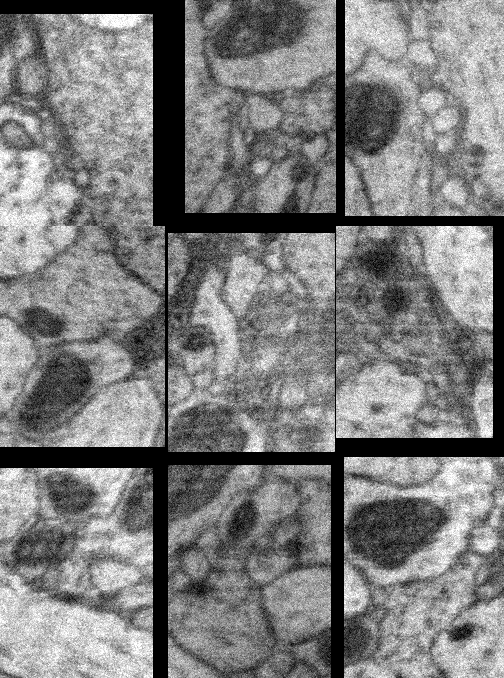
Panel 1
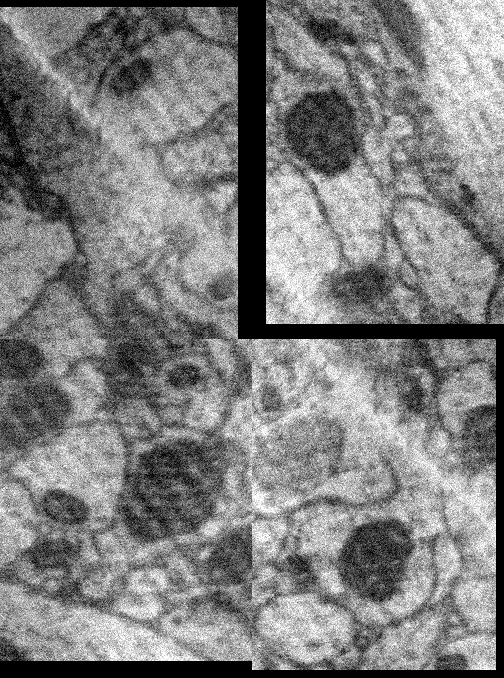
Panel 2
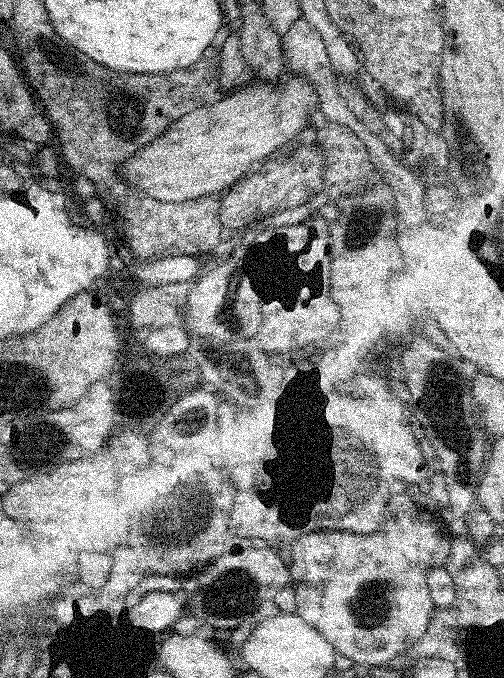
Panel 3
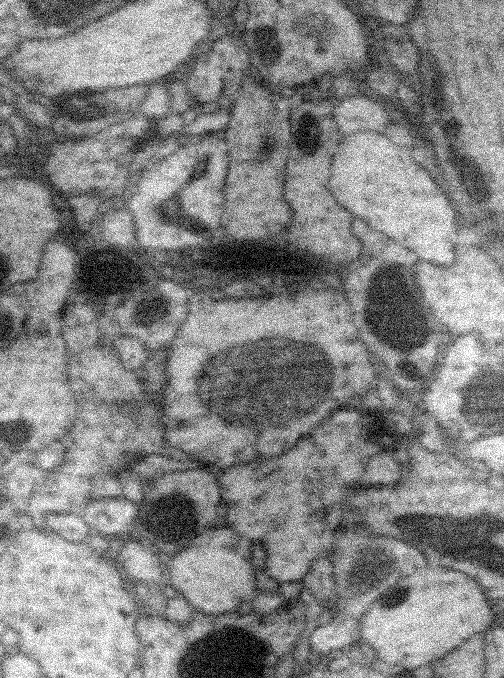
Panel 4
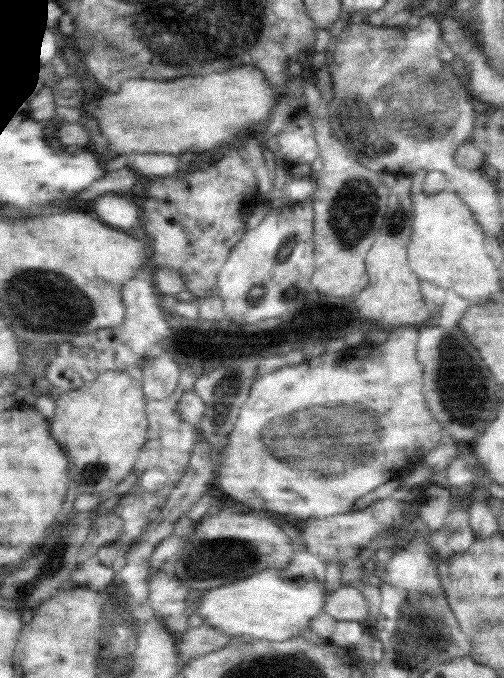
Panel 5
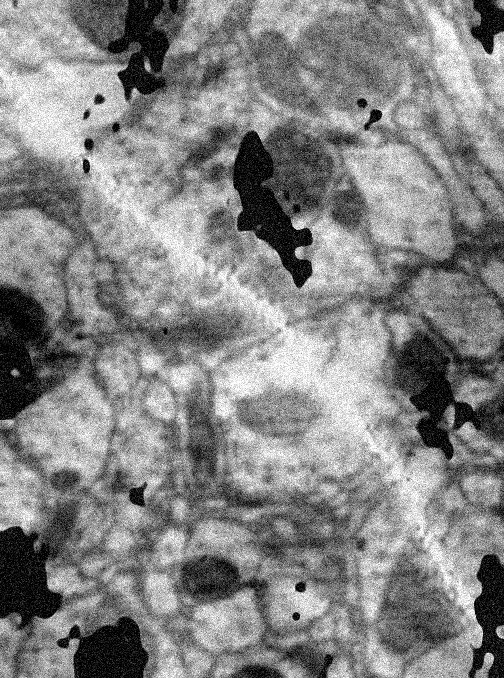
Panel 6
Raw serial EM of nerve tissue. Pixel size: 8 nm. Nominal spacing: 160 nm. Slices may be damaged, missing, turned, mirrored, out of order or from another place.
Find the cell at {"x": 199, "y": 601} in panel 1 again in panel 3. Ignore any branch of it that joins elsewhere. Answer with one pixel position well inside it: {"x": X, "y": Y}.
{"x": 198, "y": 663}

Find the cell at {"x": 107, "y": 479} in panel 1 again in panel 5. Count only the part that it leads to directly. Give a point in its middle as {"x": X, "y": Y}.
{"x": 113, "y": 432}

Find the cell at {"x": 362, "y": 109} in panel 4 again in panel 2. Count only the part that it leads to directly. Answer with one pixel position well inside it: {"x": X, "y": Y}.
{"x": 408, "y": 182}

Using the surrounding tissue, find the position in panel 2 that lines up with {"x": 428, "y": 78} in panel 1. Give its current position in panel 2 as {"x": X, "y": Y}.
{"x": 381, "y": 87}

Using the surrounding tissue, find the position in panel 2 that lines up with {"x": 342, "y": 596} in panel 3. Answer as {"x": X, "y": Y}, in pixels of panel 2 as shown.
{"x": 334, "y": 567}

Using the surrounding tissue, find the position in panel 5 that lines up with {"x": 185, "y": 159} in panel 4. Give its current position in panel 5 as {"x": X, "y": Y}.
{"x": 282, "y": 225}

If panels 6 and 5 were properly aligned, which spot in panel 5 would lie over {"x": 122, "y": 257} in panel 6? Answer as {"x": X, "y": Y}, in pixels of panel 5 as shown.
{"x": 173, "y": 272}

